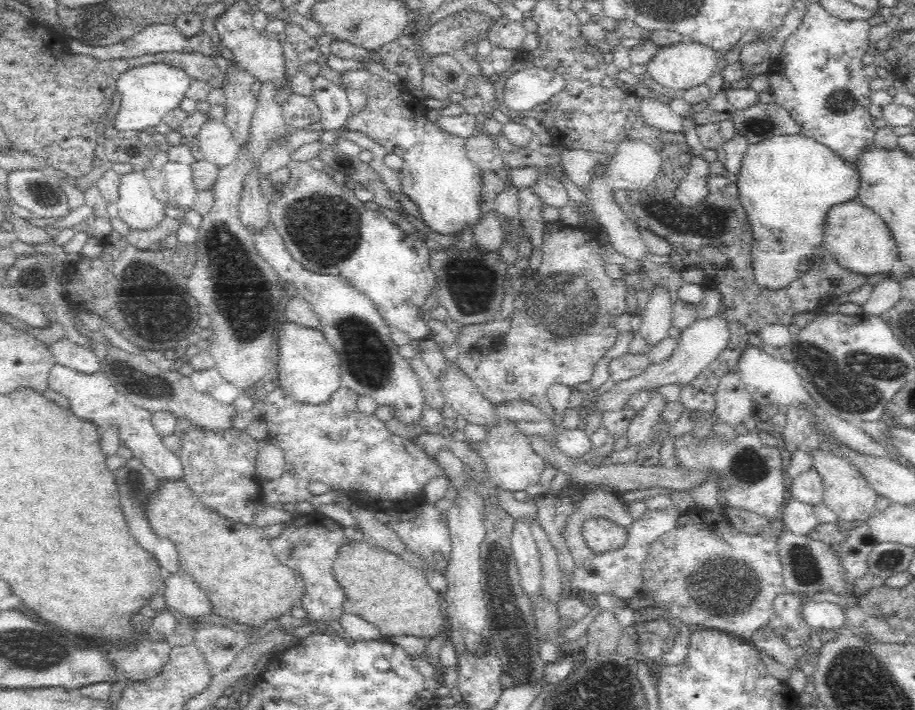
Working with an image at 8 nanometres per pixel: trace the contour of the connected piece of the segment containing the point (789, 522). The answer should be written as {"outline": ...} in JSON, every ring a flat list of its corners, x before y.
{"outline":[[789,496,783,509,780,525,785,525,787,530,796,536,808,537,810,532,820,525,820,520,816,518,814,508]]}

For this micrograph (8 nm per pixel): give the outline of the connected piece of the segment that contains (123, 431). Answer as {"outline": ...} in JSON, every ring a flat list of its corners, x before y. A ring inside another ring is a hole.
{"outline":[[56,363,50,370,49,389,54,390,60,396,66,396,72,414,90,421,90,424,94,424,99,436,102,432,106,432,108,428,116,426,119,442,128,446,132,450,132,456,150,469,152,475,156,476,161,482,184,482,185,475,184,469,182,469,182,461,176,453,165,447,161,436,151,423,151,412,137,407,122,393,119,393,102,370,96,372,96,374,82,374]]}

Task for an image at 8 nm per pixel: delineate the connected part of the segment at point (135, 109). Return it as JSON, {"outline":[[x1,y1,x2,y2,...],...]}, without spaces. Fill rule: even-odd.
{"outline":[[163,63,146,64,122,72,116,78,116,89,121,96,121,106,114,120,115,133,128,130,153,131,168,112,178,108,192,80,182,70]]}

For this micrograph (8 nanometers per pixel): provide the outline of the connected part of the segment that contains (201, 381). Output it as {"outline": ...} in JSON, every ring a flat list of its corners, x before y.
{"outline":[[215,367,195,370,189,377,192,386,201,393,210,395,218,402,232,405,243,390,226,381]]}

